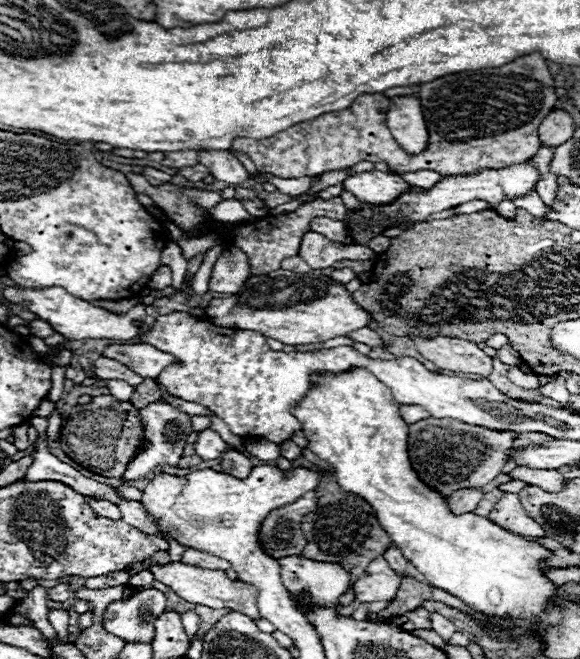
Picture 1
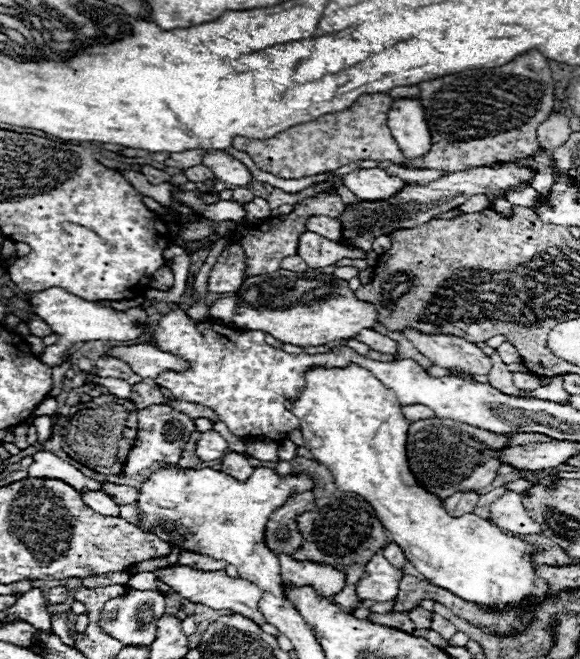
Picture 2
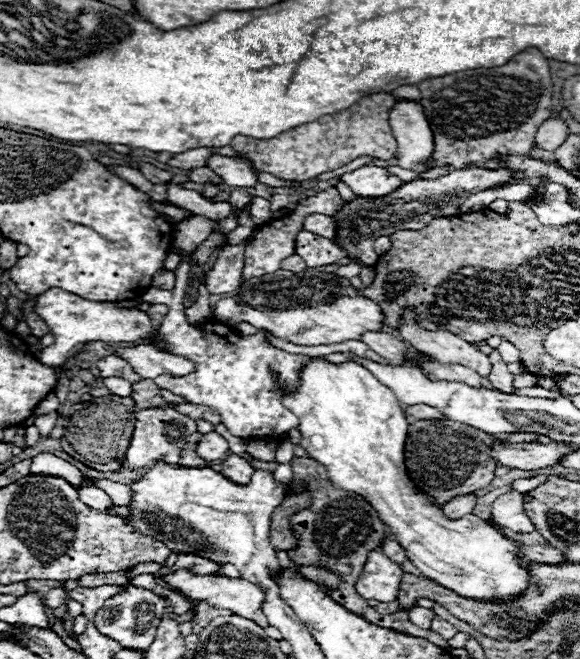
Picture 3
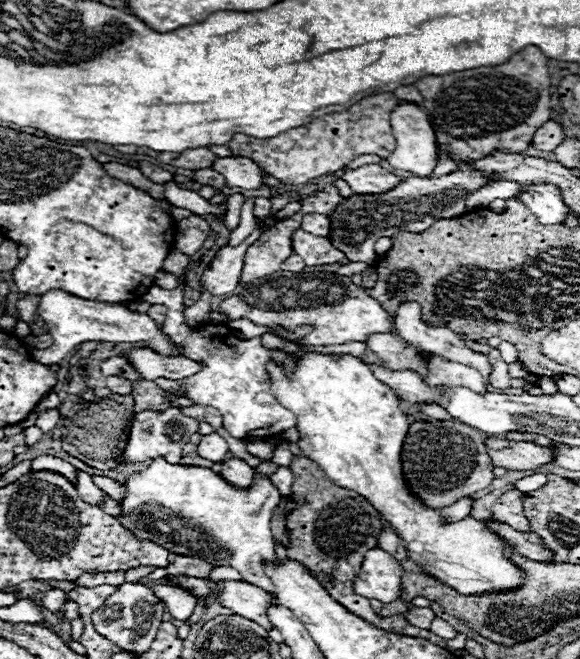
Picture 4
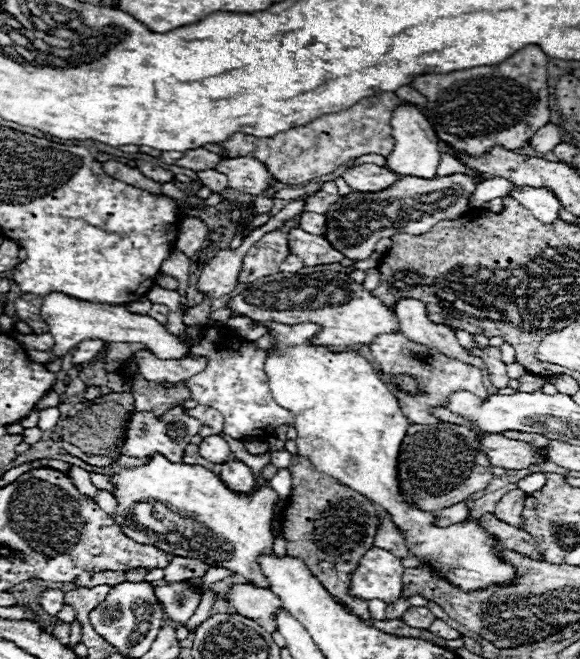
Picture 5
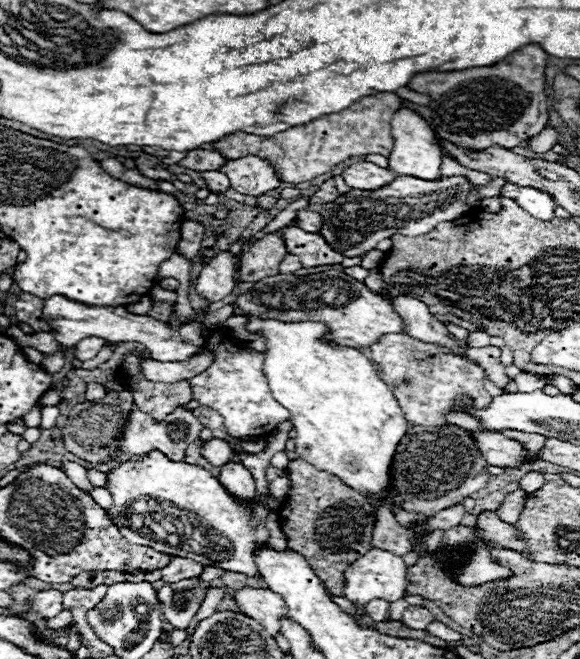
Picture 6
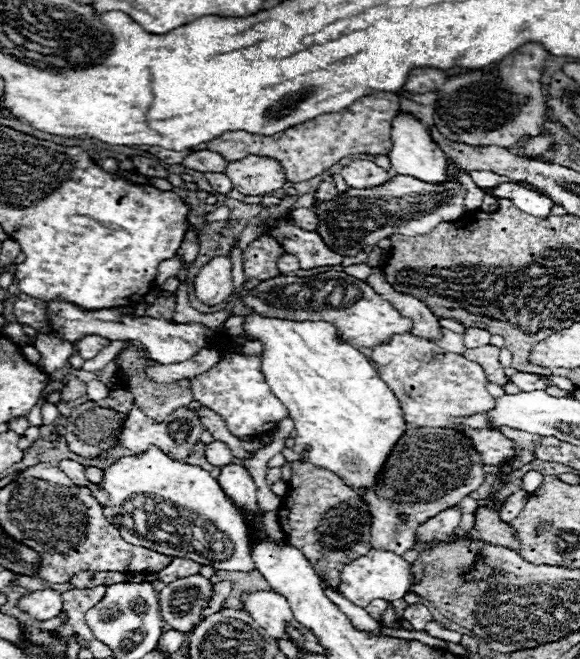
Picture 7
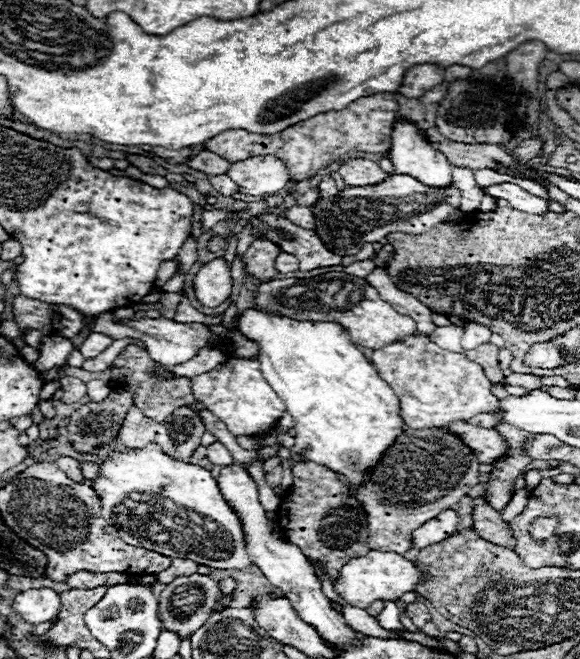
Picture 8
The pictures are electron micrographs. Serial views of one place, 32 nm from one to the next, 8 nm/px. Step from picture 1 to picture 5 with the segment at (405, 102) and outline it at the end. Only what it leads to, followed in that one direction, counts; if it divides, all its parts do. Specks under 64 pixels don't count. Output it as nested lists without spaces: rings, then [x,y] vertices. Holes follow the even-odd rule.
[[[402,104],[396,108],[396,112],[392,114],[392,136],[394,136],[394,150],[386,158],[388,168],[392,172],[418,178],[436,178],[436,168],[440,164],[440,140],[436,138],[434,128],[418,108],[410,104]]]

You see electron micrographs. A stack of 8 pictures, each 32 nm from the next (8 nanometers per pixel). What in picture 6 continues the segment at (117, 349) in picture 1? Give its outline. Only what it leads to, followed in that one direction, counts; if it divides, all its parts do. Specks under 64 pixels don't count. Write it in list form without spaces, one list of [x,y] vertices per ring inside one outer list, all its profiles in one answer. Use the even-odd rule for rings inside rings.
[[[208,352],[196,354],[184,362],[156,362],[148,354],[144,354],[142,366],[144,366],[144,376],[148,380],[172,384],[178,380],[190,380],[192,376],[208,370],[212,362],[214,362],[214,354],[208,354]]]

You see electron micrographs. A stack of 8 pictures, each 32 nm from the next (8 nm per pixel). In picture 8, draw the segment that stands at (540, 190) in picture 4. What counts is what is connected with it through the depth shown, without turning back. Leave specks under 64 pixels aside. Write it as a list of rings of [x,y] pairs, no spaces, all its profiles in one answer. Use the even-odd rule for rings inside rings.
[[[502,182],[502,184],[494,184],[494,186],[486,186],[482,188],[484,194],[492,196],[492,198],[504,198],[510,202],[512,208],[522,210],[522,212],[530,212],[530,214],[544,214],[548,210],[548,202],[532,196],[530,192],[522,190],[520,186],[512,184],[512,182]]]

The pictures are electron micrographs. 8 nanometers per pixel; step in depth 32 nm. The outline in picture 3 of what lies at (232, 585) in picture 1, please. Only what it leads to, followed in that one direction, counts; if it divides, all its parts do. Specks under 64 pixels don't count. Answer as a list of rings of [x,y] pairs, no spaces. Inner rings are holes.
[[[178,570],[174,574],[166,574],[164,580],[168,582],[168,586],[174,586],[176,590],[182,590],[188,598],[192,598],[194,602],[208,602],[210,606],[216,606],[216,608],[228,608],[232,610],[234,614],[240,614],[252,622],[256,622],[258,626],[268,626],[268,620],[262,612],[262,604],[264,604],[264,592],[246,582],[246,580],[232,580],[232,578],[214,578],[214,576],[194,576],[186,570]]]

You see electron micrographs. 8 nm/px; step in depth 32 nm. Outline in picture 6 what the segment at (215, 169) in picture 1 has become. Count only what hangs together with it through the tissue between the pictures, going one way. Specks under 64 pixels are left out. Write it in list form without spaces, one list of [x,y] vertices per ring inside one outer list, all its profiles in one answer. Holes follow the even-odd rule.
[[[256,156],[228,160],[220,172],[230,178],[232,188],[242,188],[242,194],[250,196],[266,194],[274,188],[280,188],[282,184],[282,178],[276,174],[276,168],[268,160]]]

